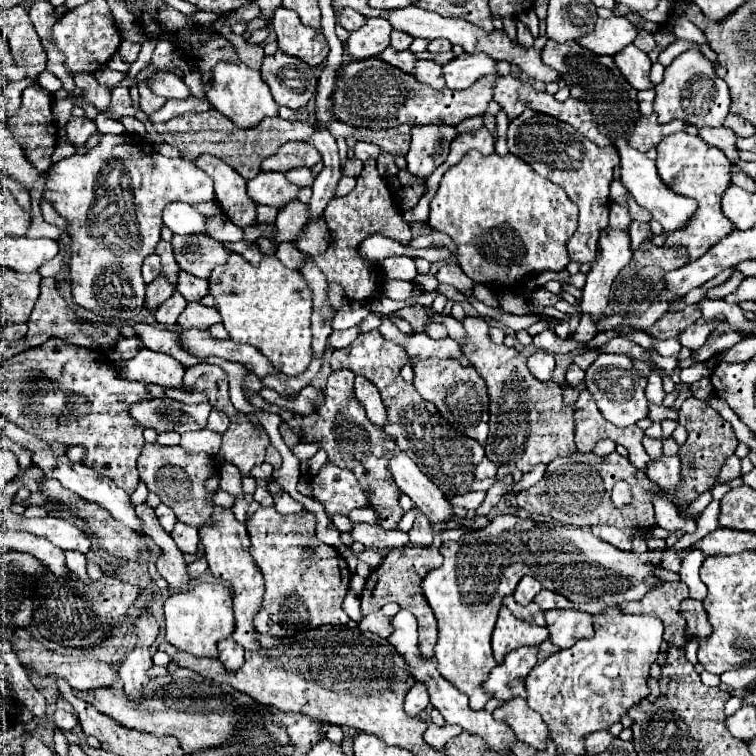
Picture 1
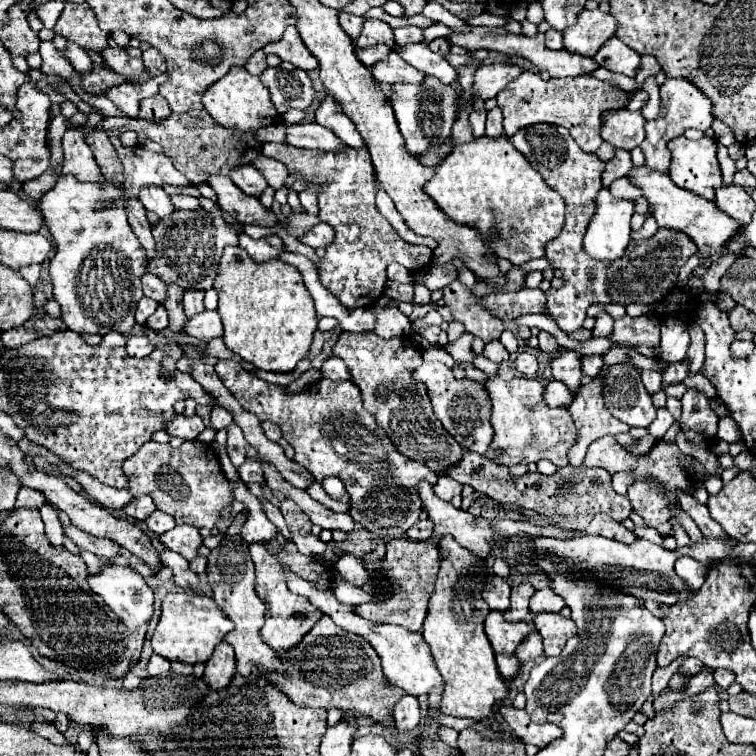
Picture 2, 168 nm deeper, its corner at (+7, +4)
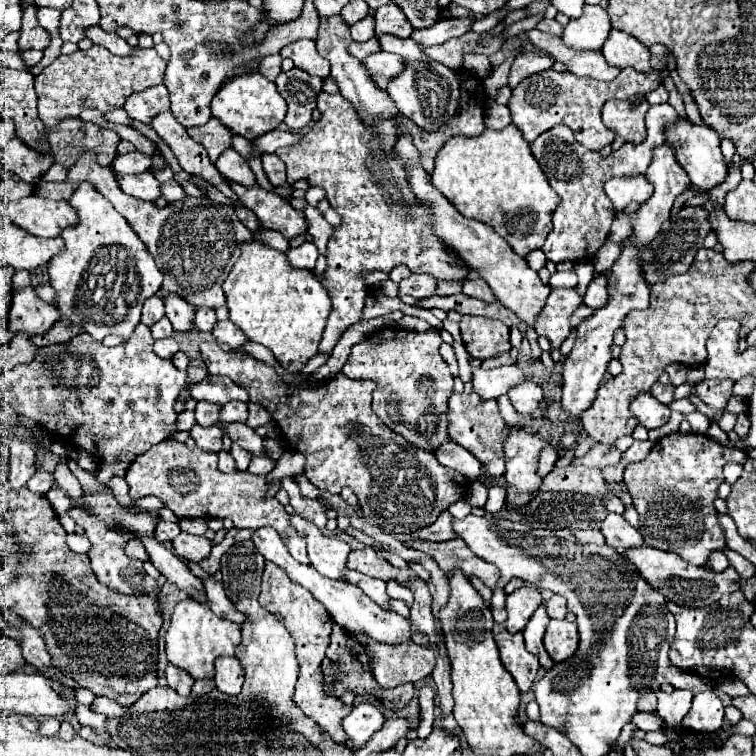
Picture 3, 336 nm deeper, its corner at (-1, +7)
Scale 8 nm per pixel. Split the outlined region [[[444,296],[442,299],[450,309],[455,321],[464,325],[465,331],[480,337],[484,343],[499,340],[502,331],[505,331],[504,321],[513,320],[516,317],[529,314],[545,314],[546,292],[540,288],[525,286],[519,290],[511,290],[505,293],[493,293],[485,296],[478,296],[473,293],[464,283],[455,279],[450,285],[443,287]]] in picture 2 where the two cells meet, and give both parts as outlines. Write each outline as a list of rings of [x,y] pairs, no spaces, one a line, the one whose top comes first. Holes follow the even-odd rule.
[[[458,279],[443,287],[442,291],[446,307],[450,309],[454,320],[464,325],[466,332],[480,337],[484,343],[499,340],[502,331],[505,331],[504,321],[497,320],[492,312],[480,304],[481,296]]]
[[[525,286],[519,290],[481,296],[480,304],[497,320],[513,320],[529,314],[545,314],[546,292],[540,288]]]

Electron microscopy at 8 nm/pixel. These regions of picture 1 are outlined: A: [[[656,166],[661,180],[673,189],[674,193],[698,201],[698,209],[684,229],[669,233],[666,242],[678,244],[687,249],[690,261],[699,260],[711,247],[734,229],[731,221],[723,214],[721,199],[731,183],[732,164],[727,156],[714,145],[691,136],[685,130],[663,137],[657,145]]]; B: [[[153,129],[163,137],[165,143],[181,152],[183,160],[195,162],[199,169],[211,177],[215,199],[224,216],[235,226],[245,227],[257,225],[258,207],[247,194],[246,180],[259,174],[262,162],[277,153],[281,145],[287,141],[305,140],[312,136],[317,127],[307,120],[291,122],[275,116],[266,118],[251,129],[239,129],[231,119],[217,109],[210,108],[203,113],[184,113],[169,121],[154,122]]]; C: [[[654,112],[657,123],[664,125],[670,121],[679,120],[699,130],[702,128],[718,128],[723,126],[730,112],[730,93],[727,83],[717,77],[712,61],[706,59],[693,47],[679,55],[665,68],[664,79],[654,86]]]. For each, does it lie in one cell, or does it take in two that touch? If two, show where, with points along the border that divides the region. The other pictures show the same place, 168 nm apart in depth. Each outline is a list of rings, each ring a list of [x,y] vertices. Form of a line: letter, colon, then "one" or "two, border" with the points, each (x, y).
A: one
B: two, border (193, 161), (201, 155), (210, 154), (216, 156), (224, 160), (246, 179)
C: one

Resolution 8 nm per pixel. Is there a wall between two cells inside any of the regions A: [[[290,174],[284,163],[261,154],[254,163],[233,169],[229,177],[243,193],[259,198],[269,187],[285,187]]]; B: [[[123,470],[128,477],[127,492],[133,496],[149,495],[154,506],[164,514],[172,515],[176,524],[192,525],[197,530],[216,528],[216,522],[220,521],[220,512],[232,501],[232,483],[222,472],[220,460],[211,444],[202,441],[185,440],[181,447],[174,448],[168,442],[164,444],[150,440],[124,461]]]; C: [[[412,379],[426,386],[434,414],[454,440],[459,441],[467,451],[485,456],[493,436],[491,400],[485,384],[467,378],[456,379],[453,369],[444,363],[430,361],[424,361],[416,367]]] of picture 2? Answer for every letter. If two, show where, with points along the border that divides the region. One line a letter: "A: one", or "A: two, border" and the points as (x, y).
A: two, border (250, 164), (263, 176), (269, 186)
B: one
C: one

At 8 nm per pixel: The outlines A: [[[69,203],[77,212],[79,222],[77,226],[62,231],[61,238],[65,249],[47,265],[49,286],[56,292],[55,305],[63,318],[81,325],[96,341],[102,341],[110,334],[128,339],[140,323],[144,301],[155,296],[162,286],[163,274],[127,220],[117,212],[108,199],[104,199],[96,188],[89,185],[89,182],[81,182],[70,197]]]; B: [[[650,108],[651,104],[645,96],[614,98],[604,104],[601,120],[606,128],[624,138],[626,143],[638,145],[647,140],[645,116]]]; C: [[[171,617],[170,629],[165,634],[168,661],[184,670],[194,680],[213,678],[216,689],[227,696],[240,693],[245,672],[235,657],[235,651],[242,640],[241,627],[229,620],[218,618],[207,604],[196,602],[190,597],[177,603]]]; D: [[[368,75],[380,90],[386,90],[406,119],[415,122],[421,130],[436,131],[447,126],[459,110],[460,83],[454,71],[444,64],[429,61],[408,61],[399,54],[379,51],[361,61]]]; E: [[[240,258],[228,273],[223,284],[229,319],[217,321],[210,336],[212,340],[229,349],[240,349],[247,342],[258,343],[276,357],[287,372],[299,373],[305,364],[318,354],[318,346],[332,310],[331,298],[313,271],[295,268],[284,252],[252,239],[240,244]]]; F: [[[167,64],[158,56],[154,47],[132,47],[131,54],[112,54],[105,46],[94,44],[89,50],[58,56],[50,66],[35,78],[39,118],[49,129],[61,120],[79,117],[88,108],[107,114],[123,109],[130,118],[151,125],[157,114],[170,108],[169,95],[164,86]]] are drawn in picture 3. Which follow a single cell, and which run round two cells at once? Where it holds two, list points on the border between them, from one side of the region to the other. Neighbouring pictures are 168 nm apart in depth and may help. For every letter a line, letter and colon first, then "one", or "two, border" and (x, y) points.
A: one
B: one
C: two, border (234, 657), (221, 656), (214, 662), (214, 678)
D: two, border (405, 59), (401, 70), (386, 84), (386, 89)
E: two, border (229, 318), (240, 330), (249, 340)
F: two, border (162, 83), (151, 85), (140, 91), (134, 91), (123, 103), (123, 108)

